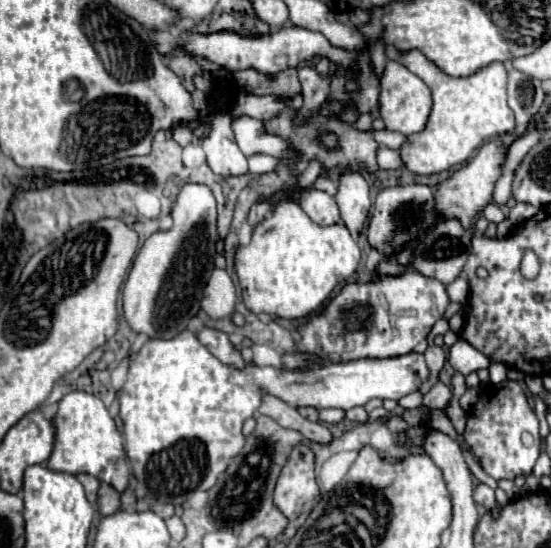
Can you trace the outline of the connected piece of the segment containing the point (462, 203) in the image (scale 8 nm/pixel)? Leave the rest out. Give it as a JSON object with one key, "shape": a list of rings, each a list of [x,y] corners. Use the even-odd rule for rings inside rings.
{"shape":[[[530,125],[516,127],[514,133],[504,135],[500,141],[490,141],[490,143],[486,143],[486,145],[478,151],[478,155],[476,155],[472,161],[468,161],[468,163],[466,163],[462,169],[458,169],[450,179],[446,179],[446,181],[438,187],[438,191],[436,191],[436,209],[438,209],[438,213],[442,213],[444,217],[456,217],[456,219],[460,219],[462,225],[464,225],[464,229],[468,229],[472,217],[474,217],[478,211],[482,211],[482,209],[490,203],[490,199],[492,199],[494,183],[500,179],[502,167],[504,167],[504,163],[506,163],[504,153],[506,153],[508,147],[512,145],[512,141],[518,139],[528,127],[530,127]]]}

